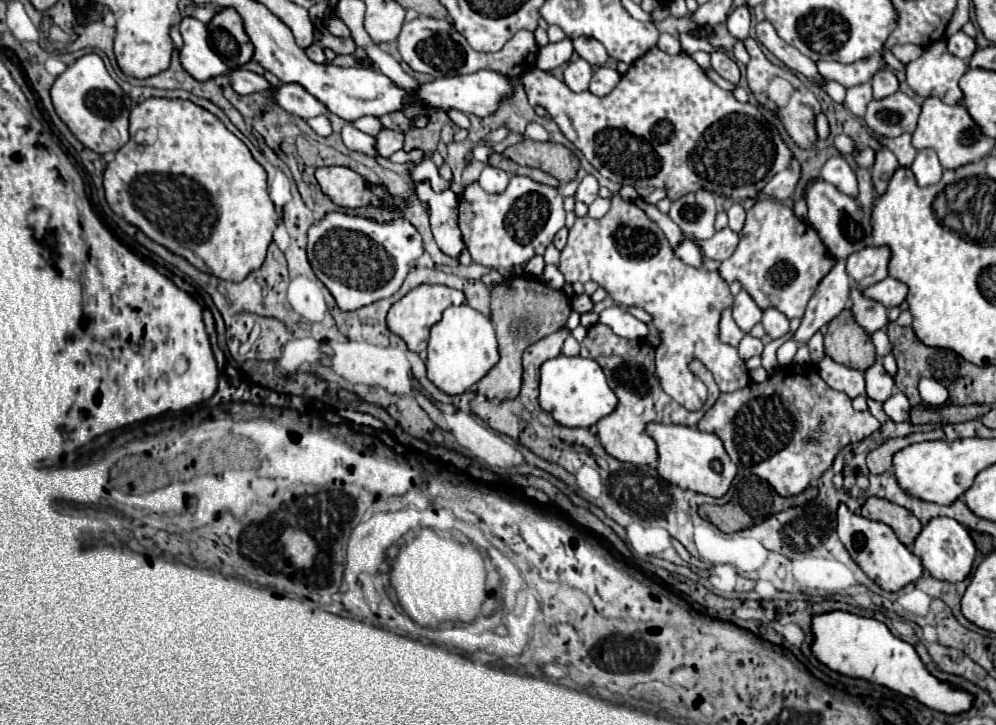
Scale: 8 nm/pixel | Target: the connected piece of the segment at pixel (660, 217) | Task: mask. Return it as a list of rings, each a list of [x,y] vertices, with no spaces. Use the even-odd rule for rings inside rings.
[[[636,201],[636,205],[638,205],[640,209],[644,209],[646,215],[658,223],[658,227],[664,231],[666,239],[670,241],[670,245],[672,245],[674,249],[676,249],[684,239],[688,239],[686,233],[684,233],[668,215],[664,215],[664,213],[660,213],[660,211],[656,209],[656,205],[648,205],[648,203],[642,203],[642,201]]]

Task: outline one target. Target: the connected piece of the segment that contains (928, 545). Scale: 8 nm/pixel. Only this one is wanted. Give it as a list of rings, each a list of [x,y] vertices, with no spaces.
[[[934,517],[934,519],[928,521],[928,525],[916,537],[914,555],[920,557],[924,569],[934,579],[958,583],[958,581],[964,581],[970,575],[972,563],[974,563],[974,557],[976,557],[976,547],[974,547],[974,541],[972,541],[972,537],[970,537],[970,533],[964,525],[960,525],[958,521],[954,521],[950,517]]]

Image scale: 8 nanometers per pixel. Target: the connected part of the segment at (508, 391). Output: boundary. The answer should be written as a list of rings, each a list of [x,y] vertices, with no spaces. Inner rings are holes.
[[[510,277],[490,287],[490,309],[492,309],[490,319],[496,325],[500,361],[496,363],[496,367],[492,367],[492,371],[488,371],[484,379],[480,379],[476,391],[480,395],[486,395],[488,399],[516,399],[522,385],[524,349],[564,327],[572,307],[568,297],[560,289],[554,289],[530,277]]]

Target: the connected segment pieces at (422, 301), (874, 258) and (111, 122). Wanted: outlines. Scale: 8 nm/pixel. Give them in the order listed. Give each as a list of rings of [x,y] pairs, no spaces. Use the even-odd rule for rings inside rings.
[[[418,285],[412,289],[408,295],[404,295],[398,303],[394,303],[388,311],[388,329],[402,337],[408,345],[410,351],[420,353],[428,345],[428,335],[430,327],[442,319],[442,313],[446,307],[452,305],[461,305],[465,301],[465,295],[462,291],[446,287],[446,285]]]
[[[872,245],[858,253],[852,253],[846,259],[846,271],[860,289],[866,289],[888,277],[888,261],[890,249]]]
[[[88,53],[72,63],[52,85],[52,103],[58,117],[70,127],[74,137],[88,149],[104,155],[128,143],[128,115],[132,99],[110,77],[98,53]]]

